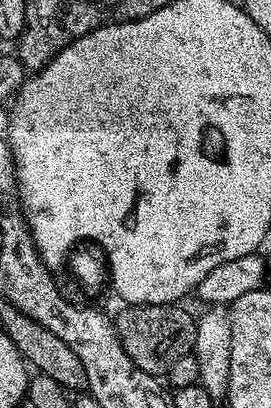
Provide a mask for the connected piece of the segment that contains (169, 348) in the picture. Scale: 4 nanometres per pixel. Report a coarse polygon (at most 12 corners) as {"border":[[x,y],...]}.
{"border":[[125,304],[116,334],[142,371],[167,374],[196,347],[183,304]]}

